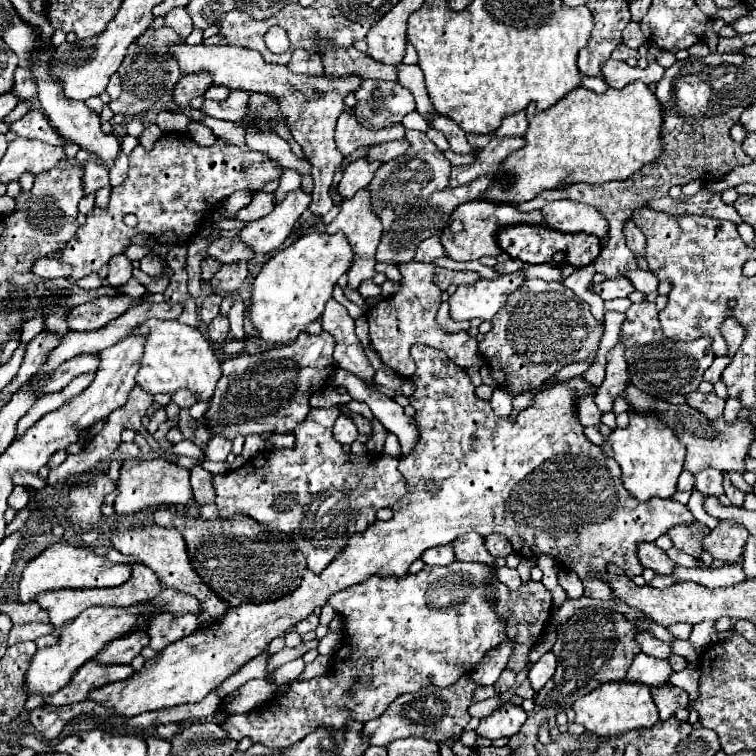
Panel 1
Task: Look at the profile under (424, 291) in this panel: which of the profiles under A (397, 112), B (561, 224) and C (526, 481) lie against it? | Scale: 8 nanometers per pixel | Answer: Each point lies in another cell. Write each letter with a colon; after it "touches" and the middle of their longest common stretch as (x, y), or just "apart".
A: apart
B: apart
C: touches (435, 348)

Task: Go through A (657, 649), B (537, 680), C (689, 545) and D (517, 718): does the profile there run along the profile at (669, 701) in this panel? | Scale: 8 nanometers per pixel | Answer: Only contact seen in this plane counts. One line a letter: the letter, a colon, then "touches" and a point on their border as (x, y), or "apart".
A: apart
B: apart
C: apart
D: apart

